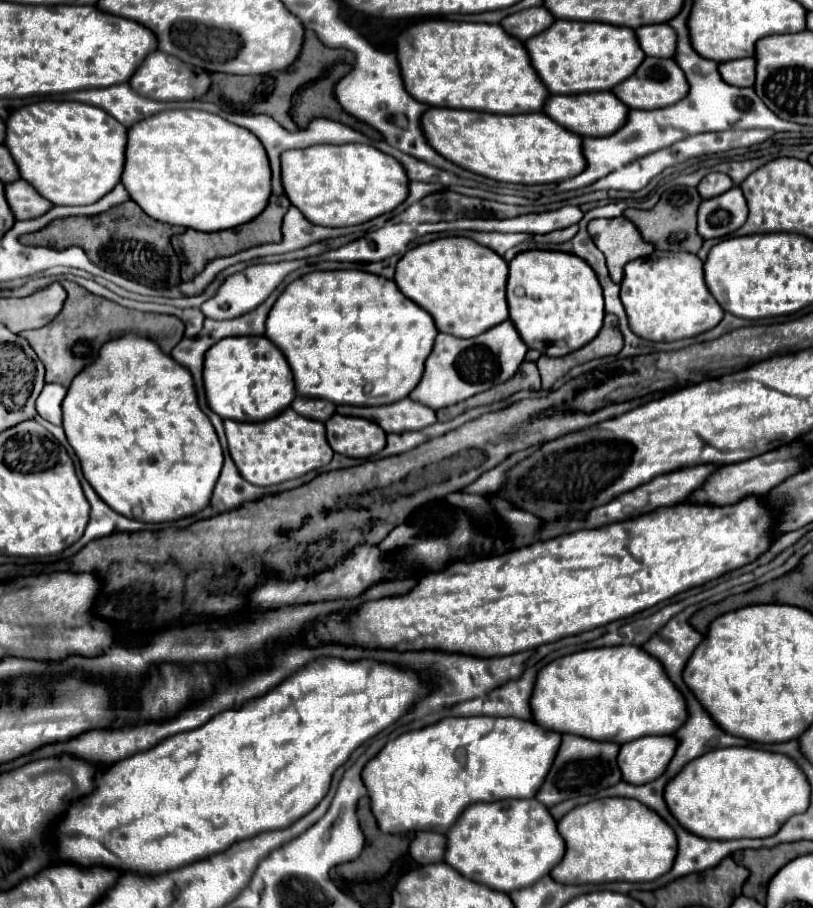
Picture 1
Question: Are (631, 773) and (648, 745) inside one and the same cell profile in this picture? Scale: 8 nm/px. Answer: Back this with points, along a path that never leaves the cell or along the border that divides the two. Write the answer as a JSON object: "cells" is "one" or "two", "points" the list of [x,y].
{"cells":"one","points":[[641,757]]}

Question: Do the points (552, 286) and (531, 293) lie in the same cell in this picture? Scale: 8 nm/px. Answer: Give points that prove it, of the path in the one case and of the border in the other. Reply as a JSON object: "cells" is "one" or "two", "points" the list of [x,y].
{"cells":"one","points":[[539,288]]}

